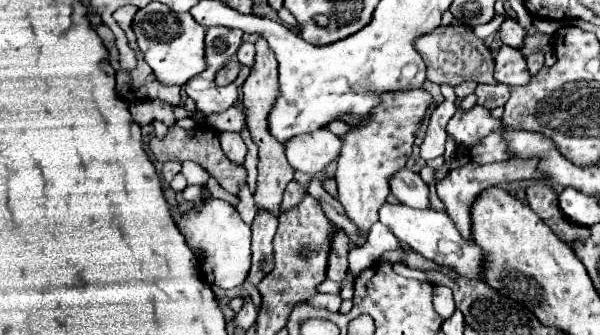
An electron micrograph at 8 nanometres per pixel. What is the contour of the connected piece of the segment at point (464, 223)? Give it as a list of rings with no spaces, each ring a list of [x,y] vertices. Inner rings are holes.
[[[530,157],[530,161],[524,159],[510,159],[510,161],[502,161],[502,163],[490,163],[490,165],[474,165],[468,163],[464,167],[452,169],[438,185],[438,197],[442,199],[442,203],[446,205],[446,213],[450,215],[450,219],[456,223],[456,227],[460,229],[460,233],[464,237],[468,237],[472,233],[472,217],[470,217],[470,209],[474,205],[474,201],[480,197],[480,193],[492,185],[504,185],[510,181],[518,181],[518,179],[544,179],[544,173],[540,173],[540,169],[536,169],[536,157]]]

